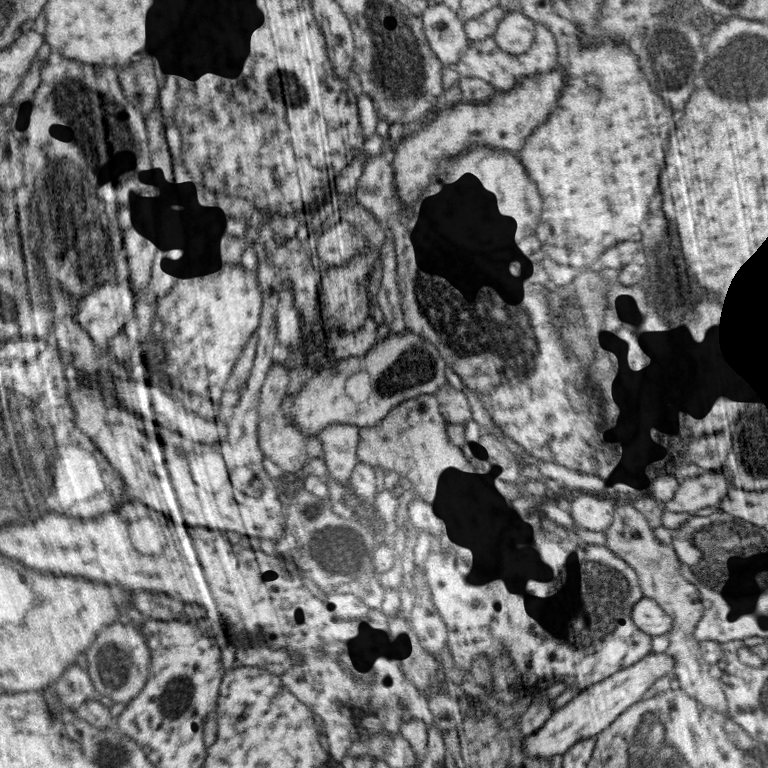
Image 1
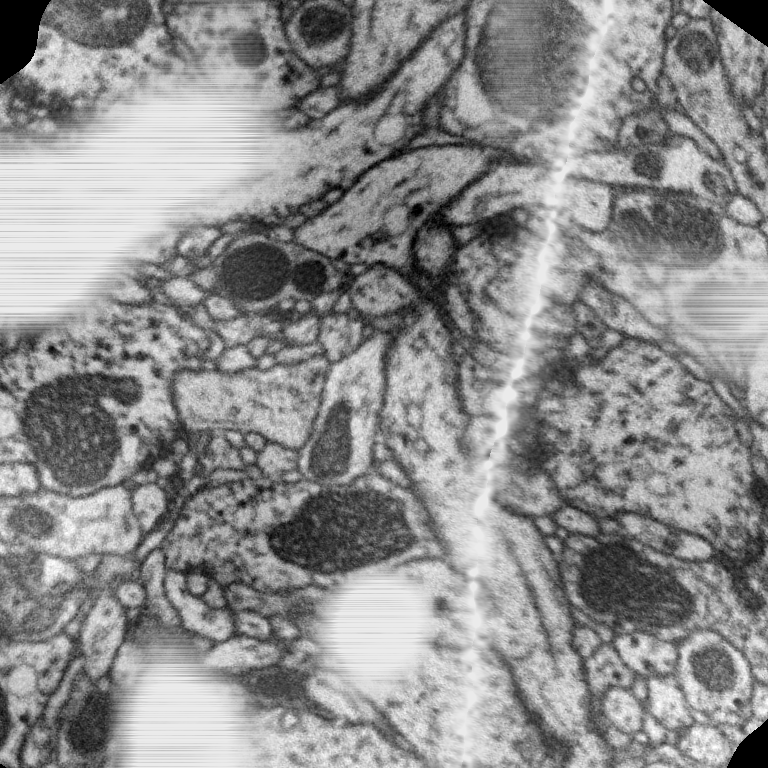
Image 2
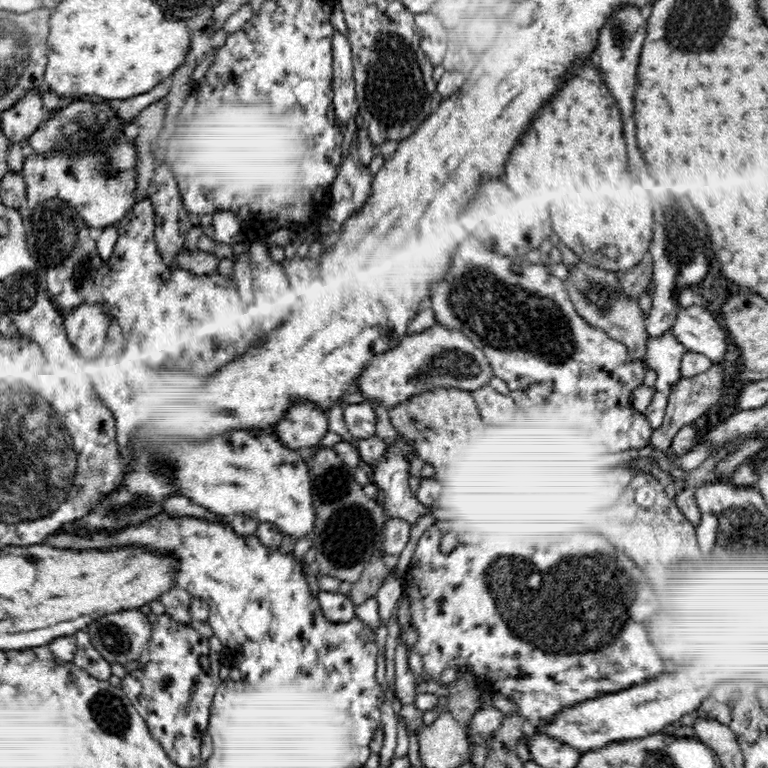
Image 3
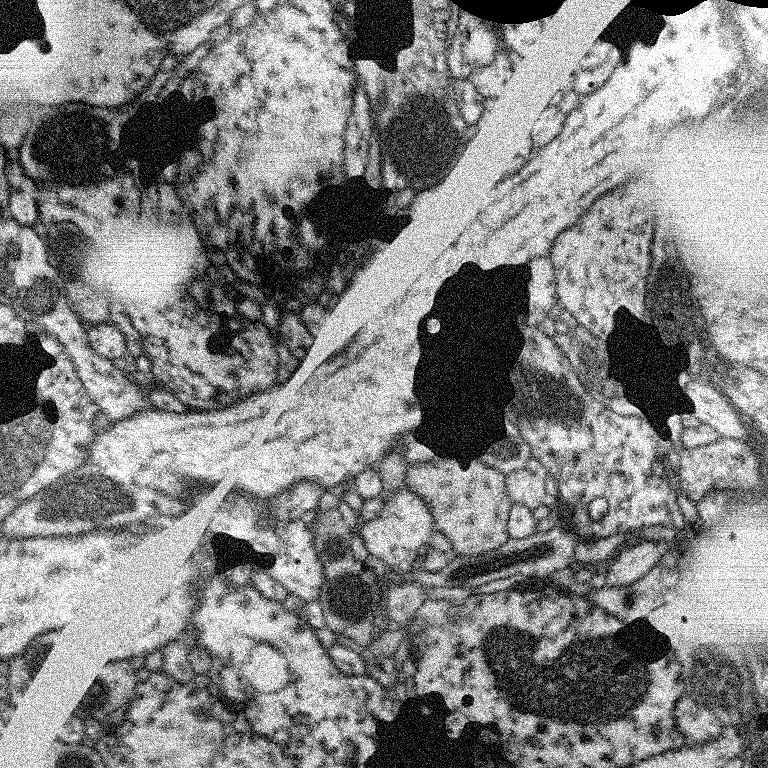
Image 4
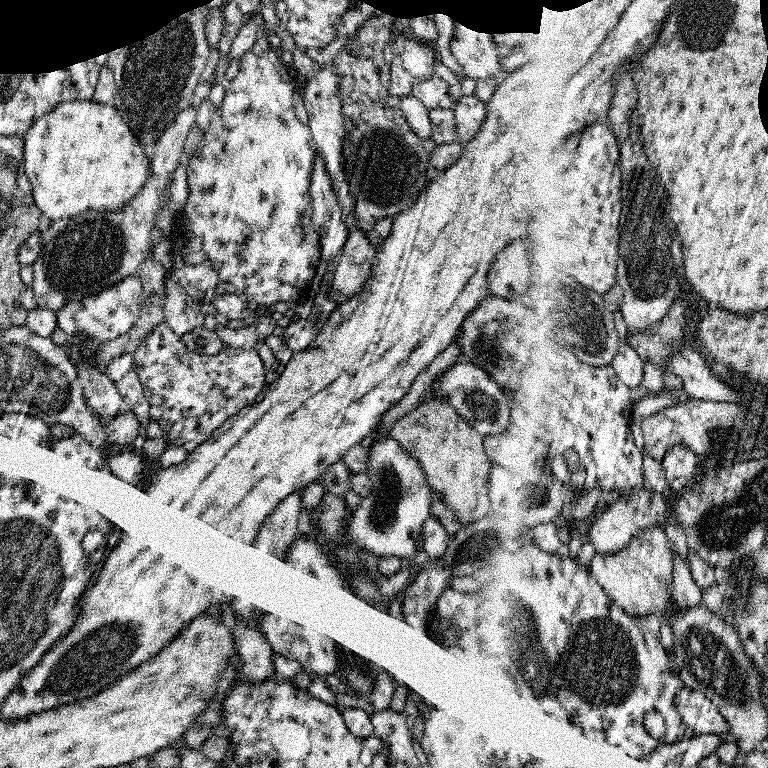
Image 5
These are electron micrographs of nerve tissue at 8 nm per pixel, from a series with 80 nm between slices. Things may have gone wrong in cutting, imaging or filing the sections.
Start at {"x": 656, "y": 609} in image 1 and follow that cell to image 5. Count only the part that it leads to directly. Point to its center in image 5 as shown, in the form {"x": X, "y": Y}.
{"x": 699, "y": 711}

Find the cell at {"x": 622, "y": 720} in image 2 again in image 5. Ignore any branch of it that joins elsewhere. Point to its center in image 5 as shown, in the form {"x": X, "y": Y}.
{"x": 469, "y": 113}

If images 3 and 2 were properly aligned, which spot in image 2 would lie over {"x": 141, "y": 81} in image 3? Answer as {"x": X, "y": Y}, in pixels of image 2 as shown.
{"x": 759, "y": 367}

